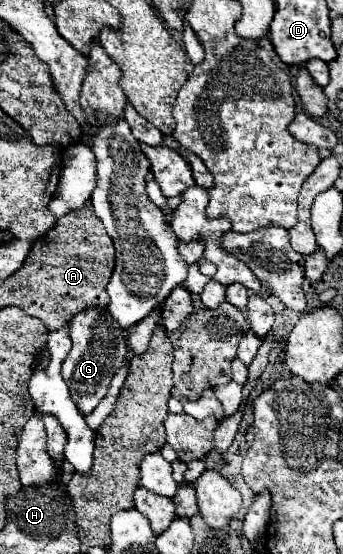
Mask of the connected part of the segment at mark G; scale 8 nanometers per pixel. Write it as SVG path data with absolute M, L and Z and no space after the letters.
M87 308L79 312L79 316L71 318L71 342L73 348L69 356L63 360L61 376L69 386L71 398L77 404L79 412L87 416L107 394L115 370L119 370L119 366L125 360L127 344L123 338L123 328L115 326L115 320L101 308Z

